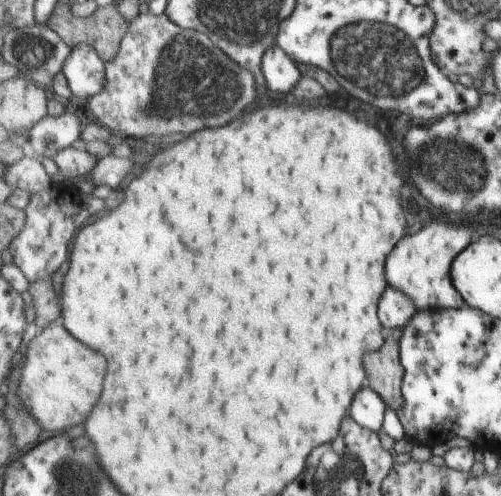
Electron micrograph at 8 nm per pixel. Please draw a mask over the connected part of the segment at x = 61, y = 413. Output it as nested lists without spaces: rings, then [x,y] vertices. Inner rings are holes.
[[[52,324],[44,330],[38,330],[36,336],[27,343],[26,362],[23,366],[19,395],[25,407],[33,412],[44,429],[50,432],[67,431],[72,426],[86,422],[86,418],[96,408],[102,390],[104,378],[108,372],[108,360],[98,350],[92,350],[85,342],[76,338],[63,324]]]

